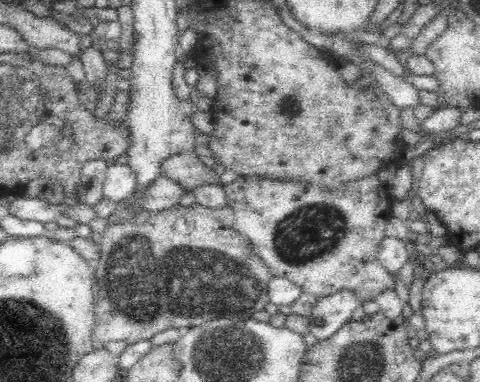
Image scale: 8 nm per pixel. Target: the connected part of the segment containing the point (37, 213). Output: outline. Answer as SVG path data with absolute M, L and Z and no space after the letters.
M20 196L11 198L8 201L9 213L22 219L41 223L52 222L57 216L62 215L62 208L66 206L60 204L50 204L46 200L38 198L28 198Z

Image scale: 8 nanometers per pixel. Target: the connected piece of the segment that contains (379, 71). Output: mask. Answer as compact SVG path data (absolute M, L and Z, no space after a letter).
M363 61L361 68L365 74L374 75L380 89L390 97L390 101L400 108L416 108L420 104L418 89L404 78L398 77L374 61Z

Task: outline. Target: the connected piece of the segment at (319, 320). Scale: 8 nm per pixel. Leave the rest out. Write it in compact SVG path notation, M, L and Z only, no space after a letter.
M350 289L333 292L327 297L317 299L311 310L309 328L317 340L332 336L345 322L351 319L352 312L361 306Z

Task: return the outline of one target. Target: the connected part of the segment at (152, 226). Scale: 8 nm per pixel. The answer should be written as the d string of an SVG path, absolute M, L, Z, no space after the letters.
M180 203L162 210L162 212L152 212L150 210L140 211L134 220L124 219L118 224L112 223L104 229L102 242L99 248L99 258L95 262L95 278L98 288L98 298L96 298L96 310L94 326L91 330L91 339L94 348L99 349L105 346L108 341L123 340L131 345L142 340L149 340L158 332L170 330L170 328L182 328L187 326L192 328L204 322L214 320L220 317L226 318L250 318L254 312L264 310L264 306L269 302L268 280L272 278L270 269L264 264L264 261L254 254L252 246L248 239L244 238L233 225L235 216L233 210L226 204L222 208L208 208L204 205L193 203L189 206L181 206Z

